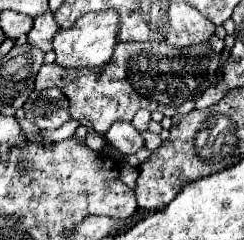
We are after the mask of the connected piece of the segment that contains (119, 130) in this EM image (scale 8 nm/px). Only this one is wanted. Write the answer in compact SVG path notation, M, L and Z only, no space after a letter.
M116 121L106 131L104 137L106 137L108 143L112 143L112 147L116 147L124 155L132 155L132 153L136 153L138 149L144 147L140 133L136 131L136 127L130 121Z

